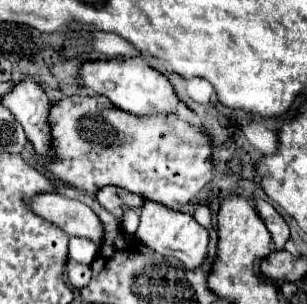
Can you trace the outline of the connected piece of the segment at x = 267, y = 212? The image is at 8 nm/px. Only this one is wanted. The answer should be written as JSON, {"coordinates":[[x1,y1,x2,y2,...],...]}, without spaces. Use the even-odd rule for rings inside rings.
{"coordinates":[[254,198,252,204,254,204,254,210,262,216,266,228,270,230,270,234,272,234,272,242,276,244,278,250,282,250,284,242,290,238,288,224,286,224,284,218,272,208,272,204,268,204,266,200,262,200,262,198]]}

